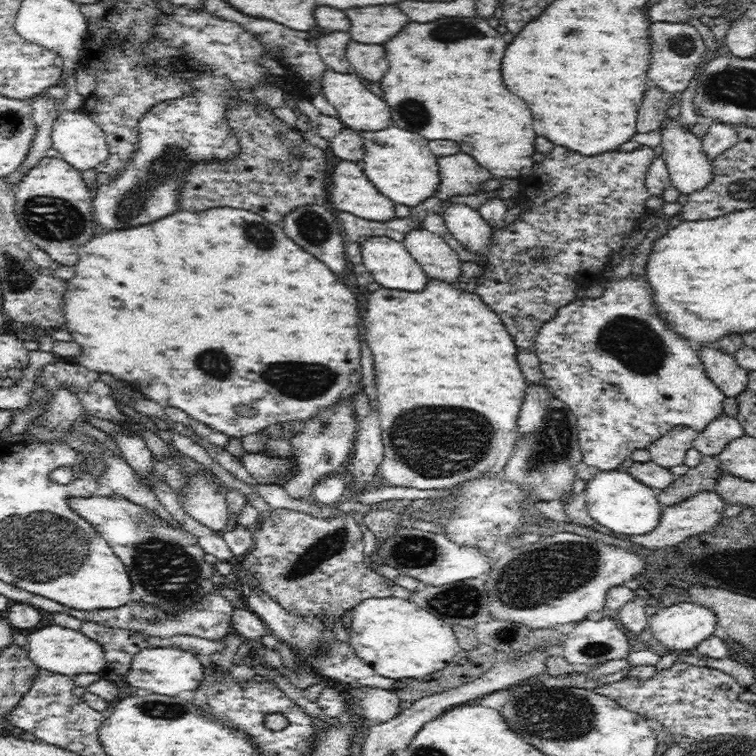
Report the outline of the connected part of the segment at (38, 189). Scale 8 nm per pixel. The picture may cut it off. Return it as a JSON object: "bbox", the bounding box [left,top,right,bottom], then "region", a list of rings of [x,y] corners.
{"bbox":[15,157,94,266],"region":[[[42,157],[32,166],[15,188],[15,214],[33,246],[47,252],[55,262],[75,266],[78,262],[78,247],[94,236],[92,202],[94,189],[82,180],[80,171],[64,158]]]}

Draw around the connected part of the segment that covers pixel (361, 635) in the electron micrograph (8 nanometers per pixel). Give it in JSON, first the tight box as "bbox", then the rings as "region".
{"bbox":[349,596,461,680],"region":[[[394,596],[370,598],[353,609],[349,645],[382,676],[398,680],[422,678],[442,670],[461,649],[451,624],[408,599]]]}

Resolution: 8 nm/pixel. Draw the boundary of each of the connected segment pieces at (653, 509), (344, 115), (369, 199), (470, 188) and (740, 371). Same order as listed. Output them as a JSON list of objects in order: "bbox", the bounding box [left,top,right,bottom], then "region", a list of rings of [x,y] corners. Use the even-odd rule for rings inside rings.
[{"bbox":[583,470,661,535],"region":[[[624,470],[600,471],[586,483],[583,493],[589,515],[602,527],[618,534],[641,535],[652,532],[661,517],[661,504],[654,490]]]},{"bbox":[321,69,390,131],"region":[[[329,69],[321,82],[321,90],[330,104],[334,105],[338,118],[346,127],[361,131],[378,131],[390,126],[390,108],[384,99],[368,89],[367,84],[355,72],[341,74]]]},{"bbox":[330,159,396,222],"region":[[[342,159],[332,172],[330,202],[336,212],[344,211],[358,218],[384,222],[396,218],[394,202],[384,198],[362,170],[364,162]]]},{"bbox":[435,154,493,201],"region":[[[454,154],[438,158],[440,184],[435,196],[440,201],[456,195],[477,194],[482,192],[484,182],[493,178],[493,174],[482,168],[468,154]]]},{"bbox":[698,343,748,397],"region":[[[714,343],[700,346],[698,354],[706,374],[726,397],[736,397],[746,390],[748,371],[738,364],[735,355],[722,352]]]}]

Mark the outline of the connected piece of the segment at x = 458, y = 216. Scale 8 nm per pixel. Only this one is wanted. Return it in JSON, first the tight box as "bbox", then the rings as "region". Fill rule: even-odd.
{"bbox":[441,203,494,252],"region":[[[451,203],[441,216],[454,238],[470,252],[488,251],[494,230],[479,214],[479,209]]]}

